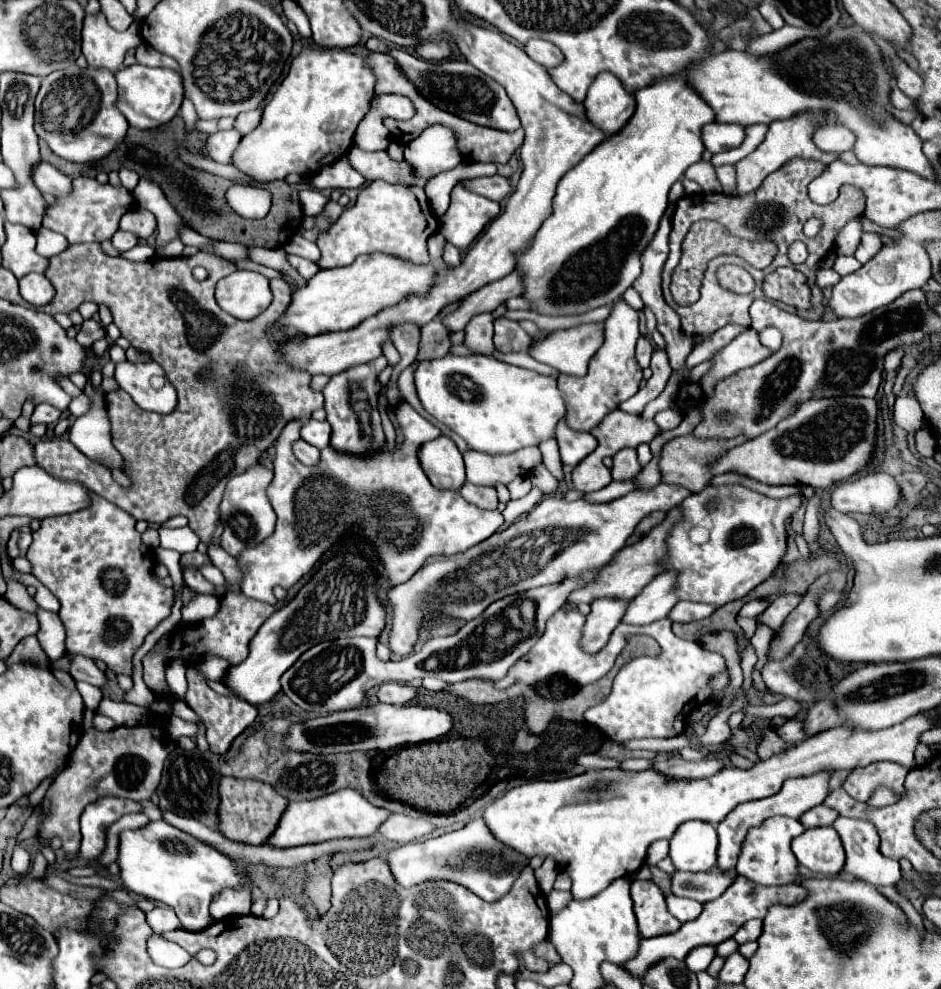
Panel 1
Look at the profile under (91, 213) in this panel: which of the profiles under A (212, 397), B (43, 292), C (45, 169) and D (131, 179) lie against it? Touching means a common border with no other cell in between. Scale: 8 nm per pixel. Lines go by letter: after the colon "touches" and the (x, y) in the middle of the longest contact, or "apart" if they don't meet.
A: touches (84, 242)
B: apart
C: touches (70, 193)
D: touches (125, 186)

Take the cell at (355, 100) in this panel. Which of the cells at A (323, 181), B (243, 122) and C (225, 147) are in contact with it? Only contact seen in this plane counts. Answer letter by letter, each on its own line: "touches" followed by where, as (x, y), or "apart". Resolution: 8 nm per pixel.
A: touches (327, 164)
B: touches (255, 126)
C: touches (235, 149)

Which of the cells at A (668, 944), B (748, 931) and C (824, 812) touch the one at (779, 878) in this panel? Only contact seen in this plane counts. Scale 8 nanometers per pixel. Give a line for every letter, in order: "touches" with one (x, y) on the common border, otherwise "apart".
A: touches (764, 884)
B: apart
C: touches (801, 823)

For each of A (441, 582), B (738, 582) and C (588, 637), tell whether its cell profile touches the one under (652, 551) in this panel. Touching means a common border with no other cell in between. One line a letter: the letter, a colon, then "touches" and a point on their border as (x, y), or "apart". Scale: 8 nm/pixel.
A: touches (612, 559)
B: touches (665, 540)
C: touches (610, 598)

